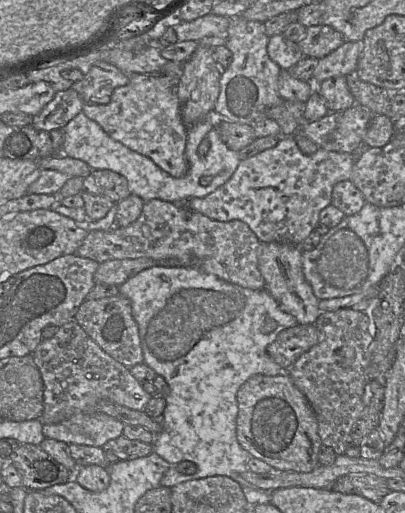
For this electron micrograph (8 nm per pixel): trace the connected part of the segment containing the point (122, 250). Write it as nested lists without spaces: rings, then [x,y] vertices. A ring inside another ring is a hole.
[[[152,199],[144,201],[139,218],[129,226],[88,231],[75,254],[98,263],[146,257],[159,261],[159,266],[195,267],[241,287],[259,290],[265,287],[258,267],[259,244],[256,234],[240,220],[217,221],[181,203]]]

